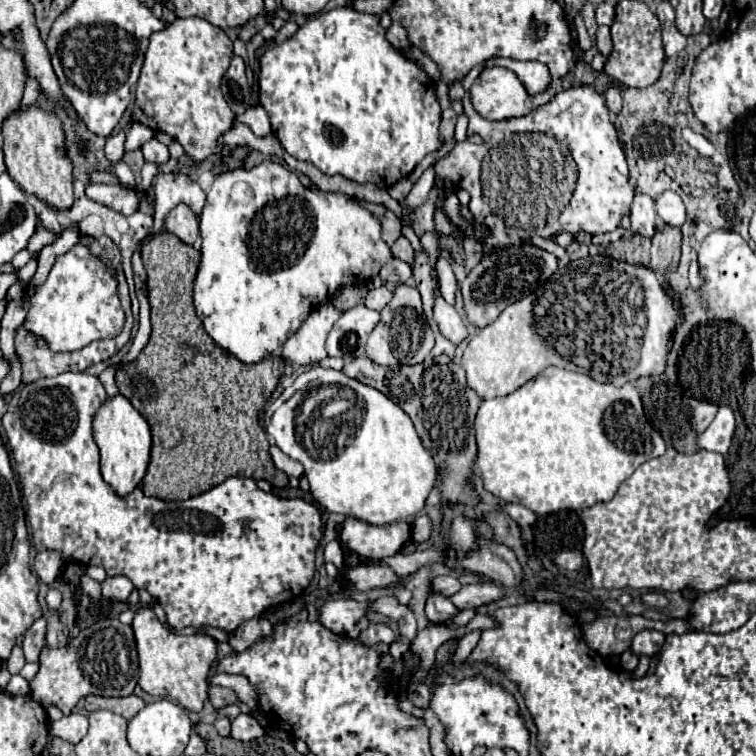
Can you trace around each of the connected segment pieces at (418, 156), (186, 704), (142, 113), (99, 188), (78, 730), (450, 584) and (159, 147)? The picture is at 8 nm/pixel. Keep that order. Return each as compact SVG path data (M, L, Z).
M342 7L342 9L332 9L332 11L324 11L314 15L312 19L308 19L294 37L290 37L288 41L284 41L282 45L272 43L264 55L260 57L260 105L268 111L270 121L272 121L272 131L274 135L280 139L280 143L284 145L284 149L300 159L300 161L308 161L314 163L322 173L326 175L342 175L346 179L352 179L356 183L372 183L376 187L388 189L392 187L396 181L408 177L412 173L412 169L428 155L440 149L440 139L438 139L438 125L440 125L440 105L434 93L434 83L430 81L430 77L412 61L408 61L400 51L396 51L388 41L386 41L386 29L380 27L378 17L376 15L366 15L366 13L358 13L354 9Z
M140 609L132 621L136 635L136 649L140 659L140 679L142 691L172 699L186 711L202 711L208 699L208 677L216 663L216 641L210 635L178 635L162 627L152 609Z
M176 17L166 29L150 35L142 73L136 83L132 119L168 133L194 161L204 161L220 149L218 137L234 125L234 113L220 91L220 79L232 55L232 41L222 29L200 17Z
M88 183L86 185L86 197L92 201L98 201L122 215L130 215L138 209L140 199L134 191L120 187L120 185L104 185L104 183Z
M72 713L68 717L52 721L50 723L50 733L76 745L88 733L88 717L80 715L80 713Z
M442 575L442 577L434 577L430 579L430 589L434 589L434 593L442 593L446 597L454 595L456 591L460 591L460 581L452 575Z
M158 139L146 141L146 145L142 145L142 153L144 153L146 161L154 161L158 165L162 165L162 163L166 163L170 159L168 147L164 143L160 143Z

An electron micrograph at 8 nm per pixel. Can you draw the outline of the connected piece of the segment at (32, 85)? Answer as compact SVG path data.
M28 79L28 81L26 81L26 89L24 89L24 97L22 97L22 105L20 105L20 107L22 107L22 109L30 107L30 105L38 99L38 95L40 95L38 91L40 91L40 89L38 89L38 83L36 83L34 79Z

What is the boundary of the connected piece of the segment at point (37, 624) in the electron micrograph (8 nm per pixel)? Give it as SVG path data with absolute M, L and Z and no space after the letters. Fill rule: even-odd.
M40 617L40 619L36 619L36 621L30 625L30 629L28 629L26 635L24 635L22 647L24 647L26 661L30 661L30 663L38 663L40 651L42 651L44 645L46 645L46 625L48 625L46 617Z

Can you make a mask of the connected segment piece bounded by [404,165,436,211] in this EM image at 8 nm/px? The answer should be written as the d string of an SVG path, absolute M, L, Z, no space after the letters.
M430 165L430 167L422 173L422 177L416 181L416 185L412 187L412 191L406 195L406 199L404 199L404 205L408 207L408 211L414 211L416 207L420 207L420 205L426 203L428 193L430 193L430 189L432 189L432 185L434 185L434 177L436 177L434 165Z

